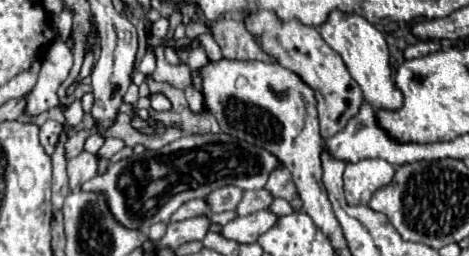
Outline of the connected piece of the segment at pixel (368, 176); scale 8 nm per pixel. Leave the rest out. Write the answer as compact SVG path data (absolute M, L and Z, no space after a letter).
M360 160L346 164L344 190L348 204L368 204L372 194L392 182L396 168L386 160Z

